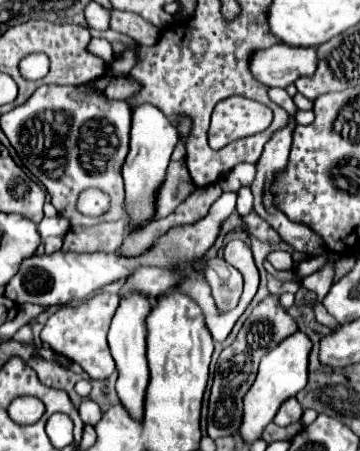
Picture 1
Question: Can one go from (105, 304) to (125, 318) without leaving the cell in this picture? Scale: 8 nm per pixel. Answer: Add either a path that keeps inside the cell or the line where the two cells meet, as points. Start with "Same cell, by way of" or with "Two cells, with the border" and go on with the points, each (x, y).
Two cells, with the border (115, 370), (116, 365), (110, 352), (110, 347), (107, 341), (107, 333), (109, 333), (112, 318), (115, 316), (120, 300)

